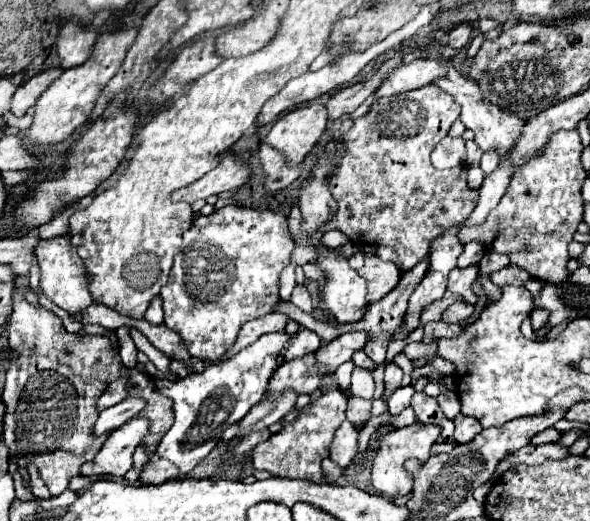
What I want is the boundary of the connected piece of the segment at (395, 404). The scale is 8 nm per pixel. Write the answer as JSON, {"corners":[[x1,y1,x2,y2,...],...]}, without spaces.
{"corners":[[405,386,405,388,397,388,395,392,393,392,393,396,389,398,389,402,387,402,387,410,391,412,391,414,399,414,403,408,407,408,409,404,411,404,411,396,415,394,415,388,413,386]]}

